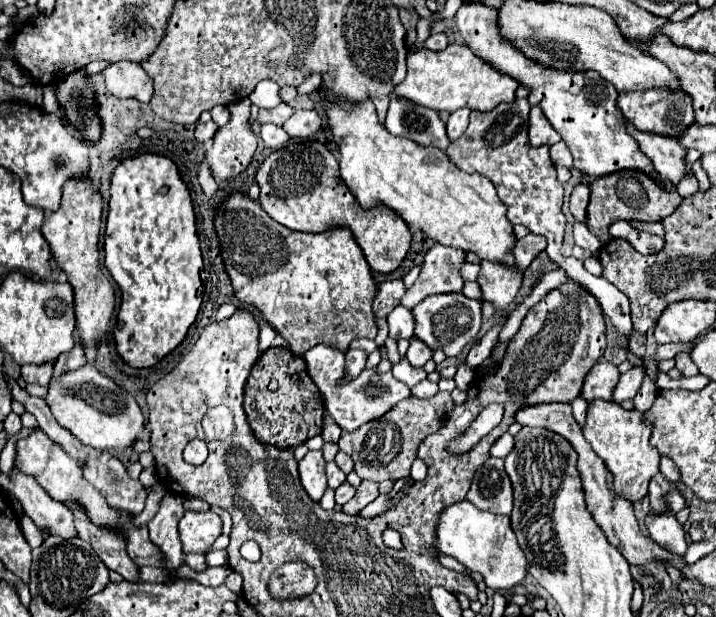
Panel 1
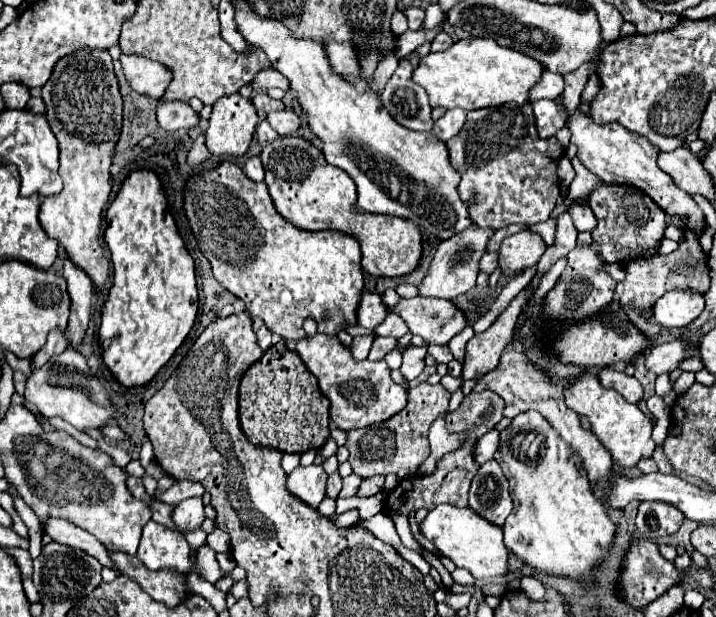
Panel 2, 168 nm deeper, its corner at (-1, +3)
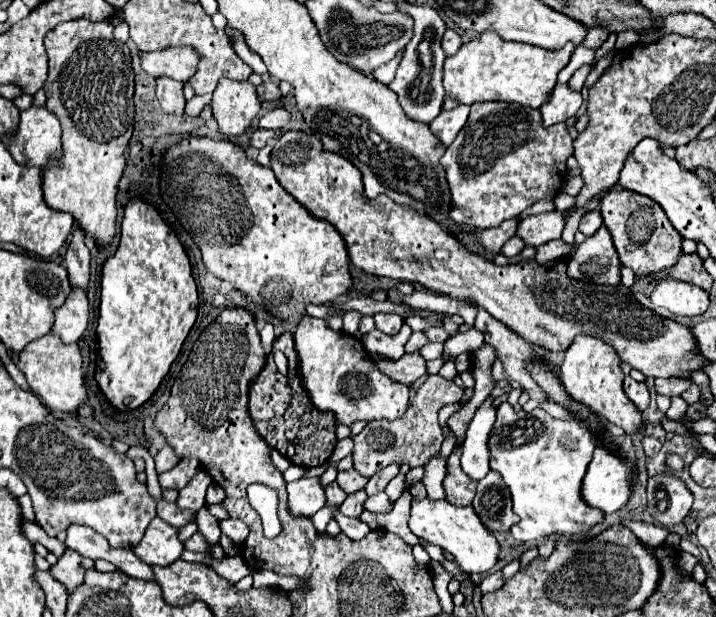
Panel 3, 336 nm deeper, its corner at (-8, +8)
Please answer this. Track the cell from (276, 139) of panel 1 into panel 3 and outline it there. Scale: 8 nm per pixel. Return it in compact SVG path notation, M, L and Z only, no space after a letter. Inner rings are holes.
M258 128L254 134L252 134L252 148L264 148L264 144L266 144L266 140L270 140L270 138L274 138L274 136L278 136L280 132L278 130L264 130L264 128Z

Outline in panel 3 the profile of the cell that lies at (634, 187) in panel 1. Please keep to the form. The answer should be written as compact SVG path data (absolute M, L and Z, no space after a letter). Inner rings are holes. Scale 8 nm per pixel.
M608 190L600 198L600 214L604 218L604 226L608 228L612 242L618 250L620 262L636 272L636 276L648 276L662 272L676 264L682 254L682 236L674 230L668 216L662 212L660 204L654 204L648 196L630 192L630 190Z

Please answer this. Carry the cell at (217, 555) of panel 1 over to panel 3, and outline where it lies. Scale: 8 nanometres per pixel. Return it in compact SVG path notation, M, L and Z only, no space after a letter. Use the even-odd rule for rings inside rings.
M156 516L146 528L144 538L138 546L134 546L132 552L146 564L168 566L182 556L184 544L178 538L178 528Z

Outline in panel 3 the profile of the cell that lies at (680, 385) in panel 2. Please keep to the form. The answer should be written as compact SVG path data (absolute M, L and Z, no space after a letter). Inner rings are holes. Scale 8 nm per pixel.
M670 376L670 378L656 378L654 380L656 392L666 394L666 396L680 396L692 386L690 378L680 378L680 376Z

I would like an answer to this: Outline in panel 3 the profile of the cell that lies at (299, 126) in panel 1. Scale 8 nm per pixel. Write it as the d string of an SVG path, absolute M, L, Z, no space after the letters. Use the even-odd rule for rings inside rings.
M274 108L274 110L266 112L266 114L260 118L258 126L260 126L260 128L270 128L270 130L280 130L280 128L284 128L288 122L290 122L290 112L288 112L286 108Z

